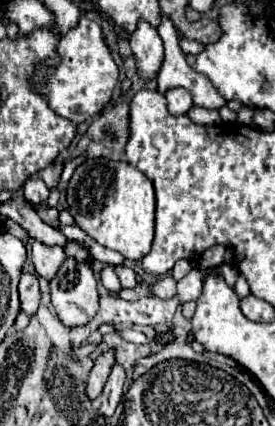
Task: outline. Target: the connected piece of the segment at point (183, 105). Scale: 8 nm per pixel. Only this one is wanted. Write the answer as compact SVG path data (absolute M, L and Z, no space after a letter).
M173 88L165 94L167 98L167 106L169 106L169 112L175 114L175 116L181 116L181 114L187 114L187 110L193 106L193 98L191 98L191 92L185 90L185 88Z

